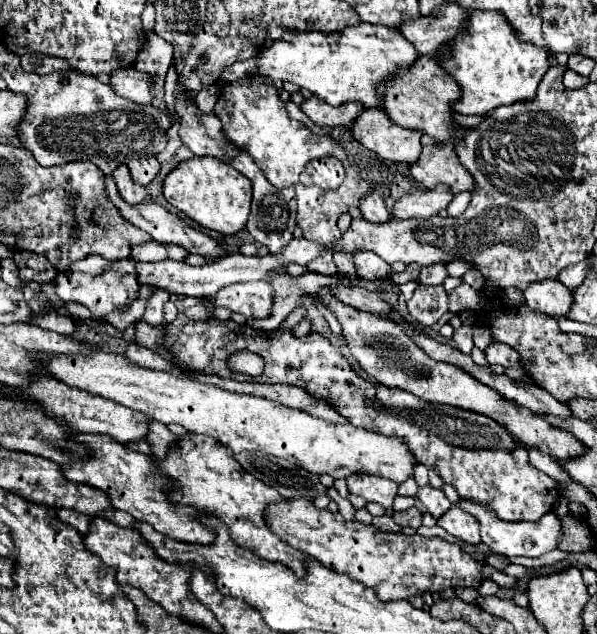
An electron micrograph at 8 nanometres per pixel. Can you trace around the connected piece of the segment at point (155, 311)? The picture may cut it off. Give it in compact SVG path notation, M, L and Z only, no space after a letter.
M153 289L153 295L145 303L143 319L147 319L147 323L151 323L151 325L163 323L163 305L165 305L165 301L169 301L169 293Z

